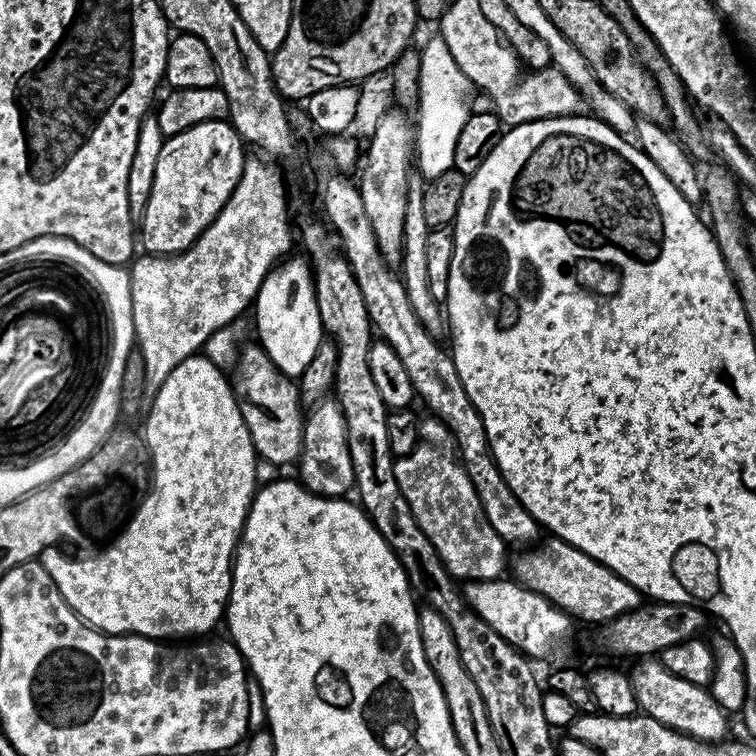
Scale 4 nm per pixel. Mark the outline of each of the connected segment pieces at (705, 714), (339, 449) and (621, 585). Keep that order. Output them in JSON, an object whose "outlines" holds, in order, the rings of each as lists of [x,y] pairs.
{"outlines":[[[[644,658],[637,664],[640,665],[636,669],[631,669],[630,679],[634,698],[643,715],[670,726],[676,732],[693,736],[696,740],[720,742],[725,739],[724,731],[728,728],[727,722],[724,721],[726,713],[718,706],[707,687],[671,676],[656,658]]],[[[328,398],[320,401],[309,412],[312,413],[309,416],[307,413],[304,420],[304,438],[298,457],[301,476],[299,476],[299,479],[308,491],[316,493],[317,496],[327,496],[329,498],[347,497],[349,495],[348,491],[353,491],[356,475],[352,465],[352,455],[348,449],[348,427],[345,424],[343,411],[335,399]]],[[[548,538],[545,544],[539,544],[510,564],[511,575],[525,588],[539,593],[556,607],[582,620],[607,622],[640,607],[642,594],[633,584],[627,584],[617,572],[610,571],[582,550],[559,538]]]]}

